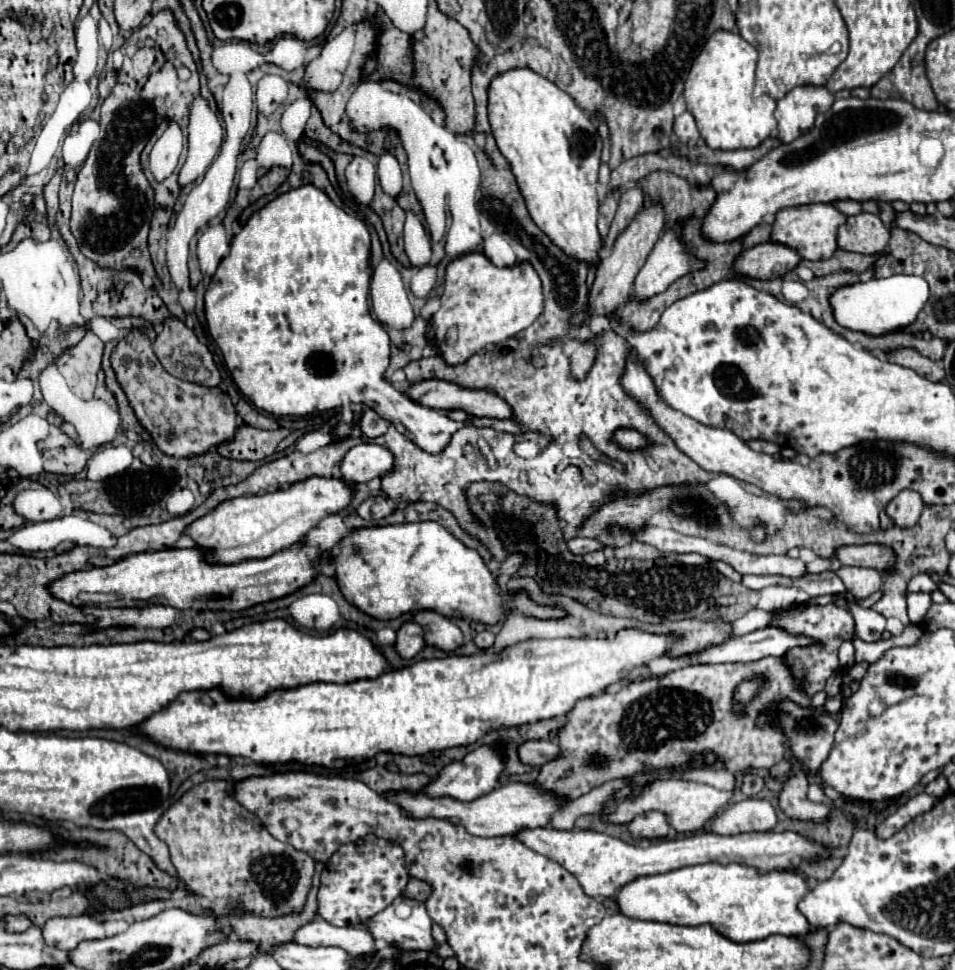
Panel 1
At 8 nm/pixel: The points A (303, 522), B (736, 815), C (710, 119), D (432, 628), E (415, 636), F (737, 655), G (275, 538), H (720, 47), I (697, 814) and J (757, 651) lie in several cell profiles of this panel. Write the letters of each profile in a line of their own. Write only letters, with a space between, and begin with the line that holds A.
A G
B
C H
D
E
F J
I

